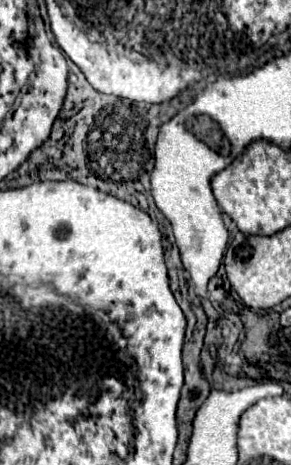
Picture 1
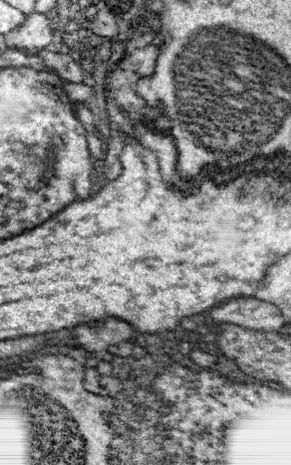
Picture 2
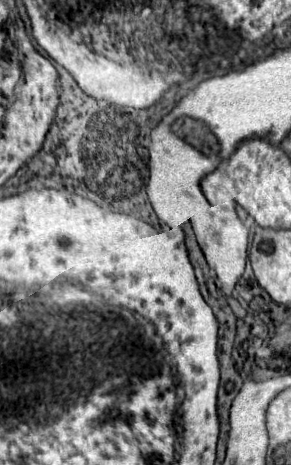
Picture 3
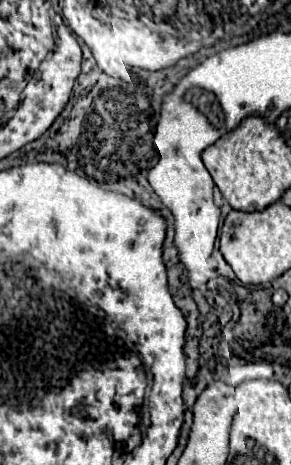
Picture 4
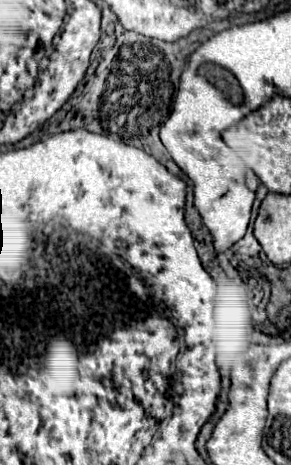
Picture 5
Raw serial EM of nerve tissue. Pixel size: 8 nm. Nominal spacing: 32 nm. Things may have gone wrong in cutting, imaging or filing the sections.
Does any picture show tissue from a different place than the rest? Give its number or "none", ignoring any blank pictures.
2

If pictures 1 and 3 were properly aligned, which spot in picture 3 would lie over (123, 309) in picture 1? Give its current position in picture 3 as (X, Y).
(155, 308)

